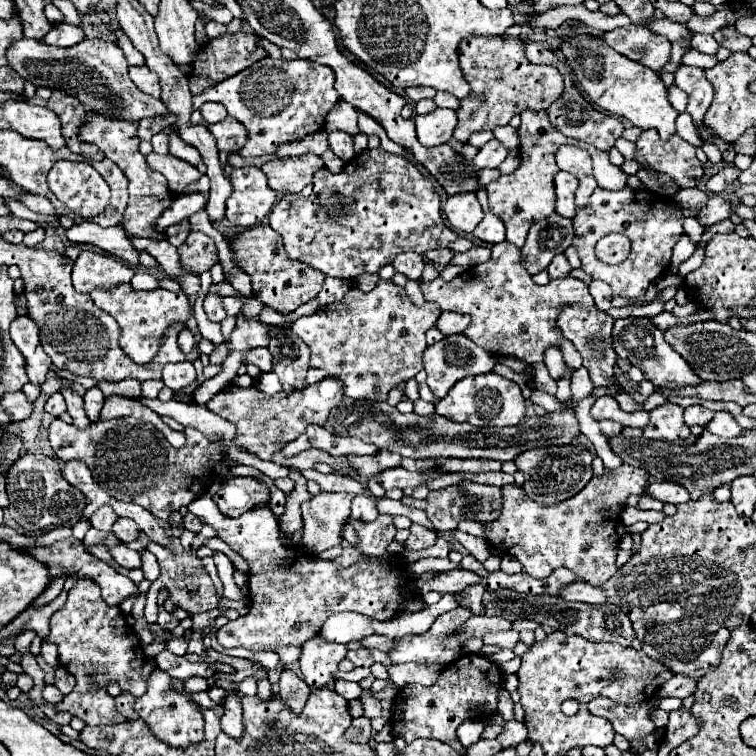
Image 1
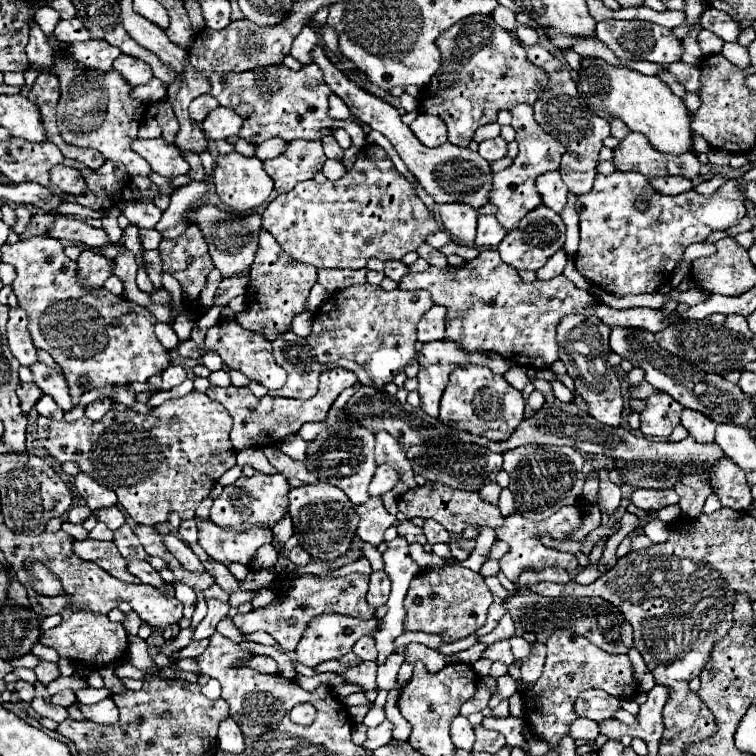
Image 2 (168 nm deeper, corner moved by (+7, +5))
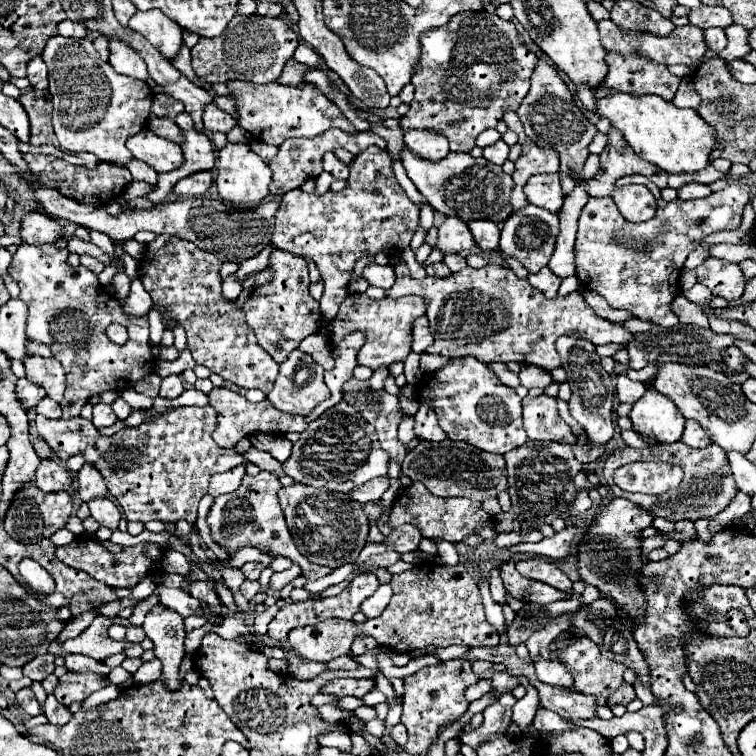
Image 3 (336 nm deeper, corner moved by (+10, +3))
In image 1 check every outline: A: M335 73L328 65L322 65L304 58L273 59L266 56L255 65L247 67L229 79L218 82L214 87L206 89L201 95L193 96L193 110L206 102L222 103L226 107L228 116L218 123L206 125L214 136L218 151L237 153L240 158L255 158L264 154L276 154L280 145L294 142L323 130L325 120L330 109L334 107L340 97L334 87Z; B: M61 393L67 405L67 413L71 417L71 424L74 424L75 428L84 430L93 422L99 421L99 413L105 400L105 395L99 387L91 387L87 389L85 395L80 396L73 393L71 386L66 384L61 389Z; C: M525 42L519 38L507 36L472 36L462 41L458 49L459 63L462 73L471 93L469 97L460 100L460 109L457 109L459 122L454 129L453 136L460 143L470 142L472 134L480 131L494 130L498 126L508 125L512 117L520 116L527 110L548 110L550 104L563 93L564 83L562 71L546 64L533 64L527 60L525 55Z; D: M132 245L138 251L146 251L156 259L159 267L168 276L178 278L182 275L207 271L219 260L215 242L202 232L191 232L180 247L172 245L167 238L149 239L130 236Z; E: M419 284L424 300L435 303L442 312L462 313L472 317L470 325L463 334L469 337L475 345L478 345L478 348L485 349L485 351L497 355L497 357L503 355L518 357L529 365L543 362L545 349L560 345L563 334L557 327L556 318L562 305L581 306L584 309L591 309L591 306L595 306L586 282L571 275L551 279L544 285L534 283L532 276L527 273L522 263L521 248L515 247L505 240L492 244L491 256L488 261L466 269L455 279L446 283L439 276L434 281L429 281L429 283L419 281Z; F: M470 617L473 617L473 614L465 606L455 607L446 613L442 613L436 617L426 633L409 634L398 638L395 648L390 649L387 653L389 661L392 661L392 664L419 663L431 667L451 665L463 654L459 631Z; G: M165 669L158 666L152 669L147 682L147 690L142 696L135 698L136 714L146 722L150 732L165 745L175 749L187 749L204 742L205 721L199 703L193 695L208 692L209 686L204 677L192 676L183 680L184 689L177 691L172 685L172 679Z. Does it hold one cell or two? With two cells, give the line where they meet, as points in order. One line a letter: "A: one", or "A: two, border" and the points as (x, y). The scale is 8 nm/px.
A: two, border (228, 116), (235, 118), (246, 130), (245, 140), (237, 152)
B: two, border (83, 396), (85, 414), (93, 421)
C: one
D: two, border (177, 248), (179, 261), (193, 272)
E: one
F: one
G: one

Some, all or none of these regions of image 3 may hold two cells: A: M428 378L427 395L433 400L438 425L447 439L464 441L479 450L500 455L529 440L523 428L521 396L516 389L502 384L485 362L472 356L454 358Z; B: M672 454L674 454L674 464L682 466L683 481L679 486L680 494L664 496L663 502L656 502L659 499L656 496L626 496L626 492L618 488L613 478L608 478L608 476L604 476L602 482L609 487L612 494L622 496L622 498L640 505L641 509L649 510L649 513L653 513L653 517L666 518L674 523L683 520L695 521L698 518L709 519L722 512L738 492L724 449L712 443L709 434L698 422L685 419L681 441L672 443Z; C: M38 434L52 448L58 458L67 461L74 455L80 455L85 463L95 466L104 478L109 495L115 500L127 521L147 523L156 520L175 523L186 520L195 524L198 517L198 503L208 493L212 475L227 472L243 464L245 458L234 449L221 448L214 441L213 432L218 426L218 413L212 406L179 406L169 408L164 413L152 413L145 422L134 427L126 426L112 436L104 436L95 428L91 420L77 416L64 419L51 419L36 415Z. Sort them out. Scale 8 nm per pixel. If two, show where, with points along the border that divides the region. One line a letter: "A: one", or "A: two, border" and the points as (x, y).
A: one
B: two, border (680, 441), (697, 448), (711, 443)
C: one

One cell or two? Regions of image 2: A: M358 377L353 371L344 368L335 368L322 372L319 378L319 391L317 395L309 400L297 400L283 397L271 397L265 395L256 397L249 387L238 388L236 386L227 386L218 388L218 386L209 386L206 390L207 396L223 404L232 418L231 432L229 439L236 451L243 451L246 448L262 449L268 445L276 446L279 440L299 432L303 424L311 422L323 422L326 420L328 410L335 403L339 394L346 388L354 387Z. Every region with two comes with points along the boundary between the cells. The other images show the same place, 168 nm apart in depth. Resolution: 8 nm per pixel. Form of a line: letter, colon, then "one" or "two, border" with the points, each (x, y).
A: one

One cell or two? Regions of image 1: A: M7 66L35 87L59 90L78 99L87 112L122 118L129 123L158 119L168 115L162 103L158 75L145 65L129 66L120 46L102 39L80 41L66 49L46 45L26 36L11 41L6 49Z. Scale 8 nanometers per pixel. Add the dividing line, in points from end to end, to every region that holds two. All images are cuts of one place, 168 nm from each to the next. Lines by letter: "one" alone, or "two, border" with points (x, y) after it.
A: two, border (129, 66), (128, 75), (131, 81), (140, 90), (158, 98)

